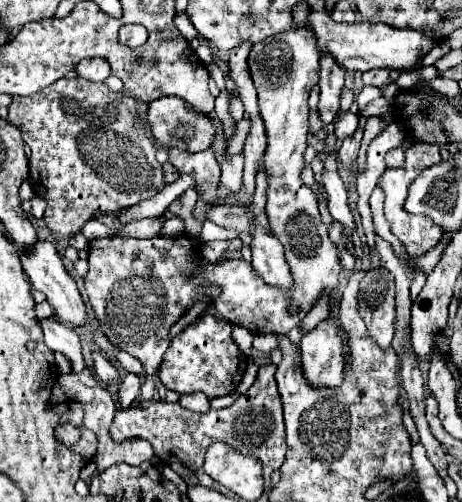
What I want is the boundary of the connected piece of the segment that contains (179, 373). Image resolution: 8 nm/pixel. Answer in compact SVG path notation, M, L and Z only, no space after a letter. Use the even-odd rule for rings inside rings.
M213 314L197 318L177 338L171 340L171 346L167 348L163 362L159 366L159 380L169 390L175 390L179 394L203 392L209 400L231 394L239 386L247 366L247 358L233 342L231 330L233 324L219 320Z

